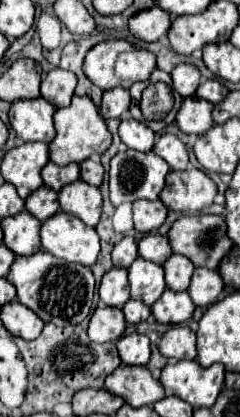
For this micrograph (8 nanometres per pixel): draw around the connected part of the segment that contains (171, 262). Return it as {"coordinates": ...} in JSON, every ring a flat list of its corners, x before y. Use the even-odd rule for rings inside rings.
{"coordinates":[[172,254,164,262,166,284,168,284,170,290,188,290,192,272,194,272,194,264,188,258,180,256,180,254]]}

